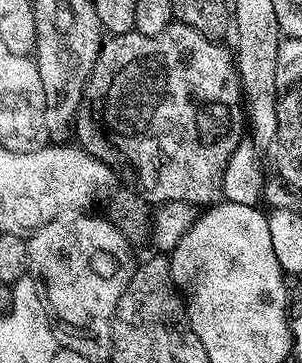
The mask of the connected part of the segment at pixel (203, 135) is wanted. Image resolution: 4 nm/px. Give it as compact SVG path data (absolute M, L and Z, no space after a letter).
M174 23L163 31L163 35L139 35L138 33L119 33L110 36L104 42L95 59L95 67L85 84L84 104L89 105L89 113L101 124L103 132L109 136L109 141L133 164L133 169L137 172L137 181L140 192L144 194L150 202L160 203L163 201L178 201L179 203L191 203L198 207L209 207L221 197L223 187L223 171L235 155L235 147L247 133L247 114L243 108L243 98L241 96L241 80L237 74L237 63L232 52L229 53L214 38L205 37L199 31L180 23Z

